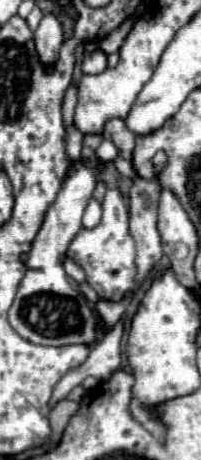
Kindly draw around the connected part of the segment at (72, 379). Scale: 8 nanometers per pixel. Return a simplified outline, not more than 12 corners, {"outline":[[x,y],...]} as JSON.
{"outline":[[124,316],[100,338],[84,364],[54,386],[48,406],[94,376],[108,380],[120,366]]}

